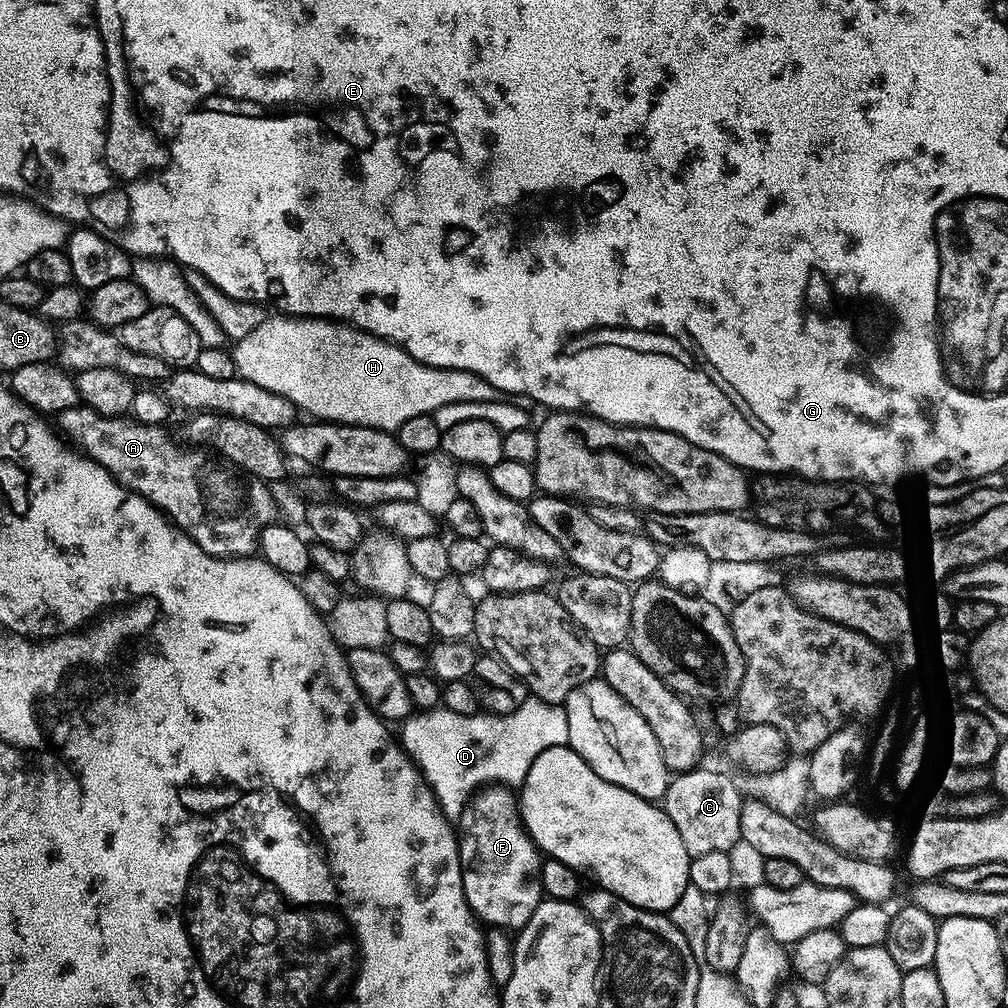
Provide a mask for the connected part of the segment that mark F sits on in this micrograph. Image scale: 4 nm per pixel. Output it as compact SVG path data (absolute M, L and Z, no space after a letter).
M508 786L479 789L465 804L458 828L472 843L472 860L461 859L460 869L462 890L476 919L496 928L523 928L542 899L542 853L524 828L517 793Z

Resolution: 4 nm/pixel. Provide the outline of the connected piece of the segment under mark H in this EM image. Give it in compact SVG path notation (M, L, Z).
M269 315L257 329L235 341L231 353L236 375L241 380L254 382L254 386L262 386L286 397L297 409L304 411L305 408L312 415L309 417L334 424L357 424L395 433L396 428L406 422L406 418L427 416L447 404L497 399L496 388L473 372L431 368L418 362L405 348L393 344L391 340L371 336L351 324L315 316L275 315Z

